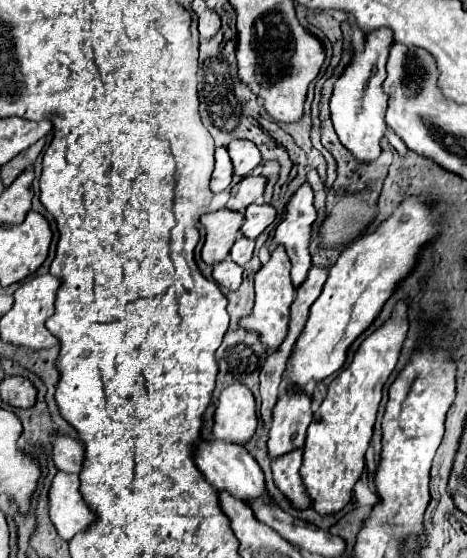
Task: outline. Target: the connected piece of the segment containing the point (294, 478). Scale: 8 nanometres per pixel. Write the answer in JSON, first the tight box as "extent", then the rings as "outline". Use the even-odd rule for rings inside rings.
{"extent":[272,448,312,508],"outline":[[[302,448],[292,450],[292,454],[286,454],[284,458],[276,458],[276,462],[272,462],[272,474],[276,486],[292,500],[296,508],[308,508],[312,502],[300,476],[300,464],[302,464]]]}

